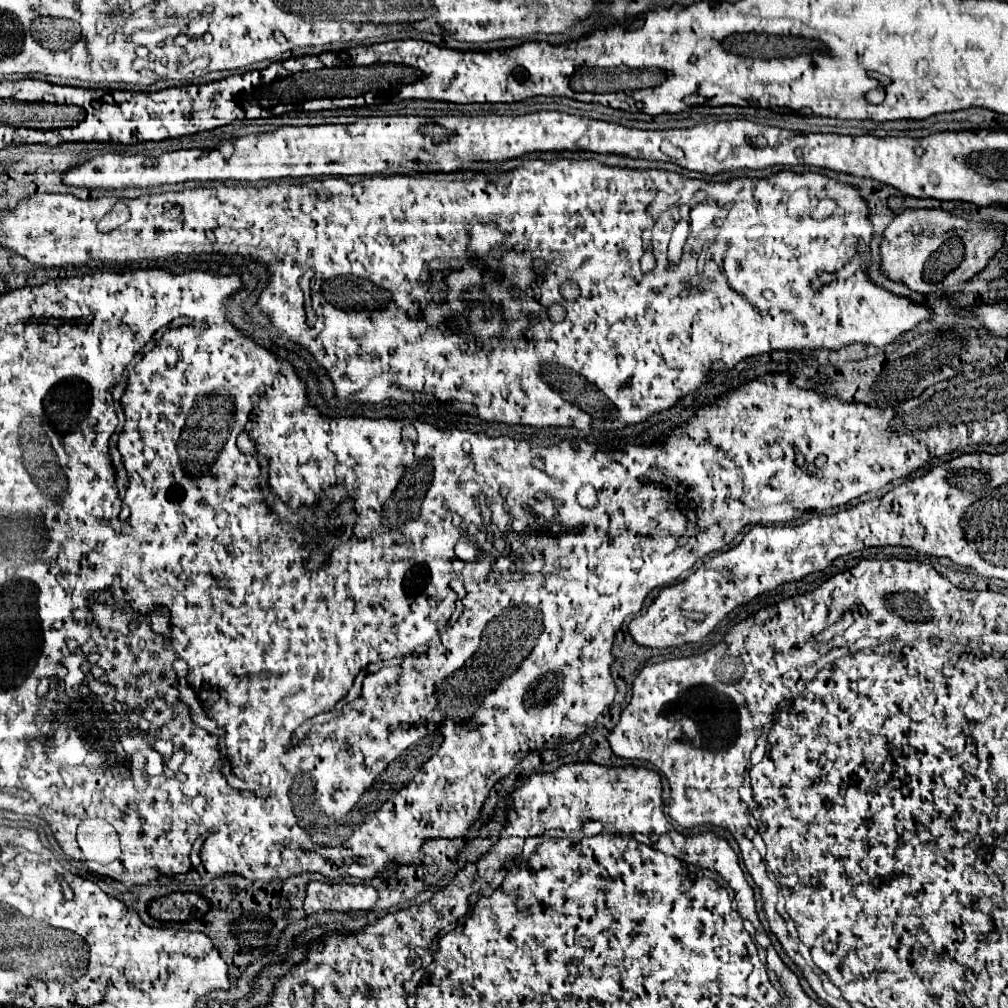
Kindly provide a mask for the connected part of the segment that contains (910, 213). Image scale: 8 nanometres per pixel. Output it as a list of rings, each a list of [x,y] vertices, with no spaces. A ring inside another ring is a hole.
[[[904,210],[898,214],[882,232],[882,242],[880,242],[880,272],[892,280],[892,282],[902,282],[910,290],[920,292],[924,296],[928,294],[942,294],[952,286],[968,282],[972,276],[982,270],[990,256],[1002,246],[1002,236],[998,236],[998,226],[986,228],[986,224],[974,224],[964,218],[956,218],[944,210]]]

